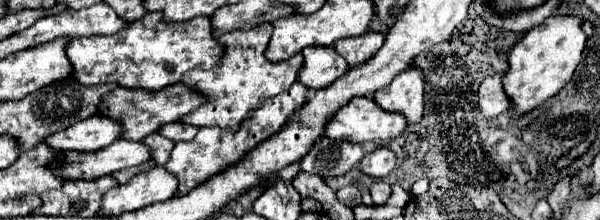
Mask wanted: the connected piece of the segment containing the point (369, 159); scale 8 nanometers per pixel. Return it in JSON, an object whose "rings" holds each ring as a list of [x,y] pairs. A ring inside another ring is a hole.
{"rings":[[[378,147],[360,161],[360,171],[368,177],[386,177],[392,173],[394,165],[396,165],[396,155],[386,147]]]}

